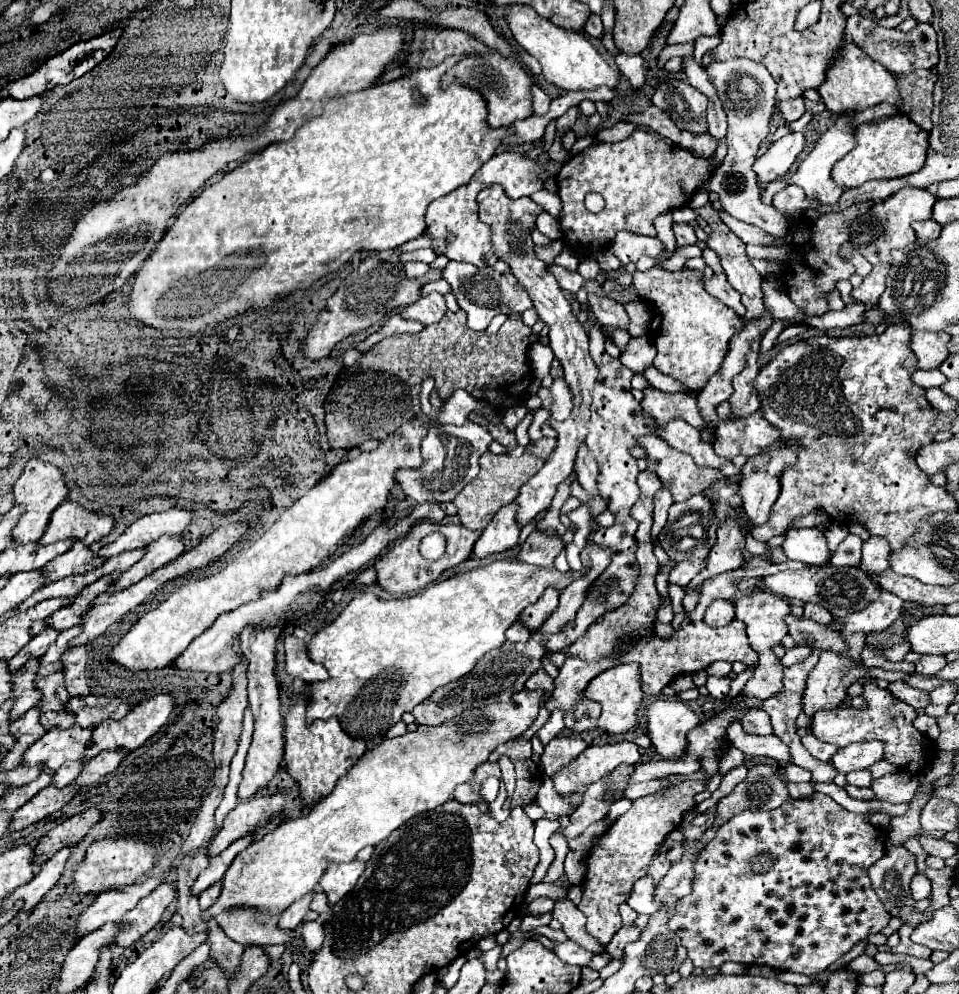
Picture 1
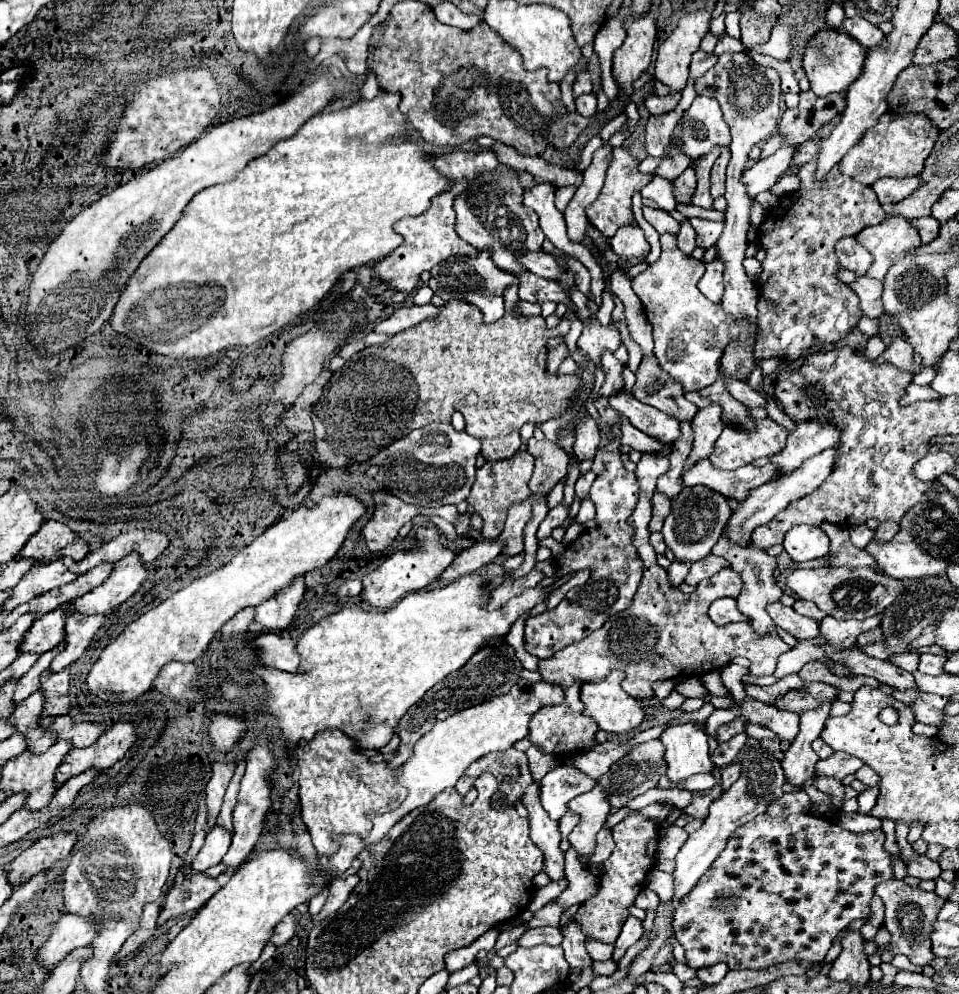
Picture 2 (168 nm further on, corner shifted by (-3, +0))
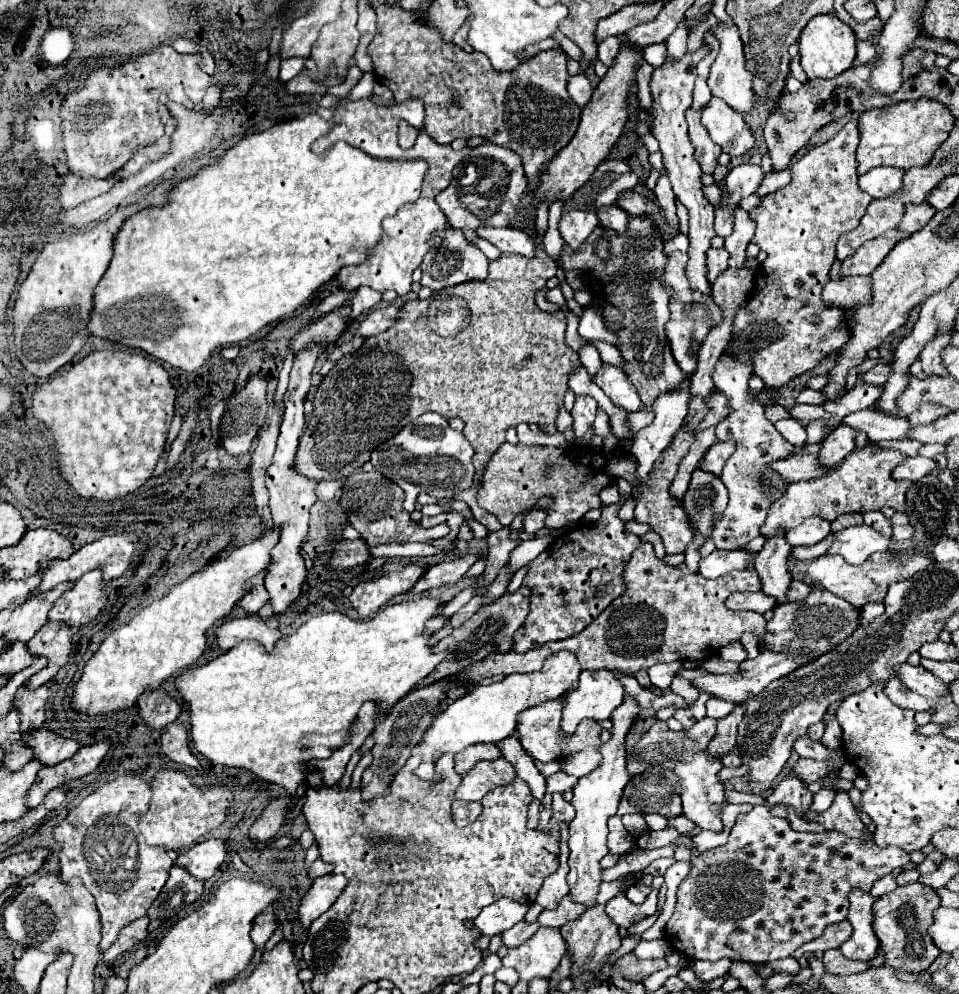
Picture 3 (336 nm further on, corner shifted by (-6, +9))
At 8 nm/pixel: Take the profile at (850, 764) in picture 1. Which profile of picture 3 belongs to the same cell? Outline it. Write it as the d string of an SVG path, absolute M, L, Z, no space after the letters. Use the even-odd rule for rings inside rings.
M798 759L792 767L792 775L800 777L800 781L804 781L806 785L818 781L820 777L824 777L828 773L828 763L824 761L814 761L814 759Z

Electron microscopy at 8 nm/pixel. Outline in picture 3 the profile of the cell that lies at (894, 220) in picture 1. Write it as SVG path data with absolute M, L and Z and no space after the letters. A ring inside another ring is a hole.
M890 229L882 237L876 237L876 239L868 241L852 257L848 257L842 263L840 279L850 277L850 275L868 275L868 273L872 273L882 263L882 259L894 249L894 245L904 237L908 237L908 235L898 231L898 229Z

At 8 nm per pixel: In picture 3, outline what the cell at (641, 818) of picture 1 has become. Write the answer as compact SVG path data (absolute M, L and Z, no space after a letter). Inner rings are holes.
M596 905L578 921L562 925L560 933L568 943L568 955L572 959L570 977L580 965L588 965L588 969L604 965L604 957L620 949L618 927L606 915L604 905Z

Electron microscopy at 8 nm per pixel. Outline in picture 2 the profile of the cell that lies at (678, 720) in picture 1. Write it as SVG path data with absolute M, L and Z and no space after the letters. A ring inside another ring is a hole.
M695 722L673 724L659 736L665 746L667 776L673 782L681 782L697 772L709 772L713 762L709 758L709 738Z

